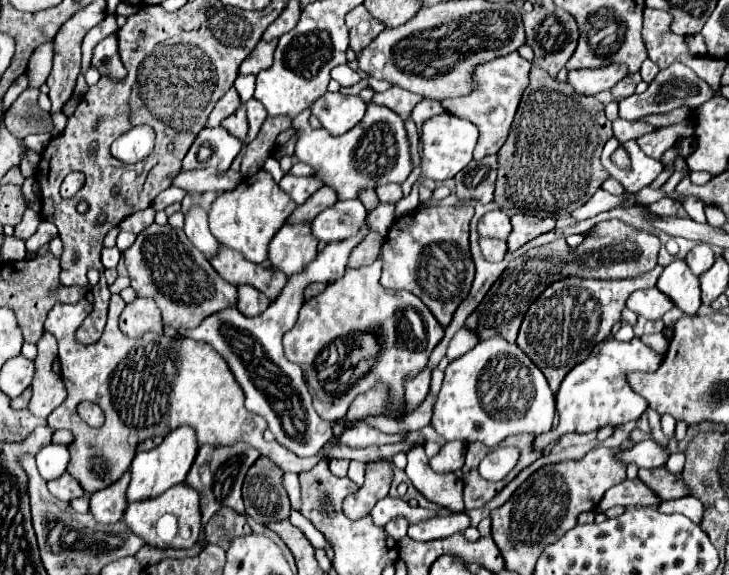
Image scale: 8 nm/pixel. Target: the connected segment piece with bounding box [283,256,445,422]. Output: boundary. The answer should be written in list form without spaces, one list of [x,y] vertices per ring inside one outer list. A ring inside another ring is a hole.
[[[379,256],[377,262],[373,262],[371,266],[363,266],[359,270],[347,270],[345,276],[329,284],[325,292],[321,292],[319,296],[311,300],[305,300],[299,312],[297,324],[283,338],[285,354],[291,362],[301,364],[305,382],[311,388],[313,406],[323,420],[329,420],[329,422],[339,420],[343,414],[347,414],[347,406],[355,400],[355,396],[361,392],[367,392],[377,382],[391,382],[391,386],[395,386],[395,394],[403,398],[403,376],[415,374],[415,370],[421,370],[421,366],[427,366],[429,354],[433,352],[433,348],[441,342],[445,334],[441,324],[431,314],[431,310],[415,294],[405,290],[387,290],[379,284],[382,265],[383,262]],[[363,334],[375,336],[377,358],[363,358],[363,344],[353,342],[357,338],[361,340]]]

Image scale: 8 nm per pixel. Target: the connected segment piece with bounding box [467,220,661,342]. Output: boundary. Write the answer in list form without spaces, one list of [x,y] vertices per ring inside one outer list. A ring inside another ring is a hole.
[[[607,220],[595,226],[595,234],[591,234],[591,238],[585,238],[583,244],[575,250],[569,248],[563,238],[545,244],[541,248],[531,248],[521,258],[509,262],[501,278],[485,294],[479,308],[467,318],[467,328],[475,330],[481,336],[481,340],[499,334],[507,338],[507,342],[515,342],[527,308],[551,282],[557,282],[559,278],[567,278],[571,274],[583,278],[603,278],[603,280],[633,278],[657,266],[659,246],[661,244],[657,236],[637,230],[621,220]]]

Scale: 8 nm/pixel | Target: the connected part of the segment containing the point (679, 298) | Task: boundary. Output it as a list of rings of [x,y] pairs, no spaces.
[[[673,260],[669,266],[665,266],[657,288],[667,294],[675,306],[693,316],[697,308],[701,306],[701,290],[699,290],[699,278],[689,270],[685,260]]]

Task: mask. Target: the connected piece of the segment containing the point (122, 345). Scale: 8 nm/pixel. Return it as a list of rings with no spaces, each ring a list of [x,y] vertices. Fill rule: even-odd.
[[[119,294],[111,296],[109,302],[109,318],[103,330],[103,336],[95,344],[79,344],[75,340],[75,332],[81,322],[89,316],[91,304],[83,298],[77,304],[55,304],[45,320],[45,330],[51,332],[59,342],[59,364],[61,378],[67,386],[65,402],[51,412],[47,418],[51,428],[67,428],[75,434],[75,442],[69,446],[71,466],[67,472],[75,476],[81,486],[93,494],[123,476],[123,472],[131,466],[135,456],[135,446],[141,440],[153,436],[165,436],[175,430],[179,424],[191,424],[197,432],[199,444],[211,442],[213,446],[227,446],[231,442],[251,442],[261,450],[263,456],[279,460],[279,466],[285,472],[301,474],[311,470],[323,456],[327,460],[347,458],[359,462],[371,460],[391,460],[395,454],[407,454],[416,443],[401,442],[387,446],[369,446],[369,448],[349,448],[345,444],[329,444],[317,456],[311,458],[295,458],[295,454],[287,454],[277,444],[269,444],[263,440],[265,422],[257,414],[245,408],[245,394],[235,382],[233,372],[227,362],[215,352],[209,344],[189,340],[189,338],[167,338],[155,332],[143,334],[141,340],[133,340],[121,334],[117,328],[119,320]],[[171,344],[171,350],[169,350]],[[127,356],[129,356],[129,372],[127,372]],[[83,400],[91,400],[99,404],[105,412],[105,424],[101,428],[87,426],[81,418],[77,418],[77,404]],[[279,448],[279,452],[275,452]]]

